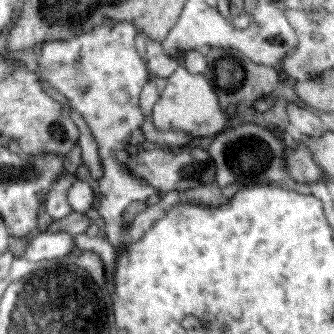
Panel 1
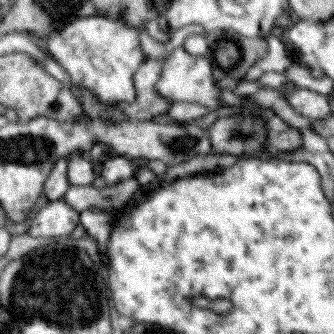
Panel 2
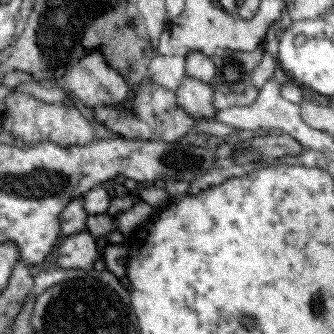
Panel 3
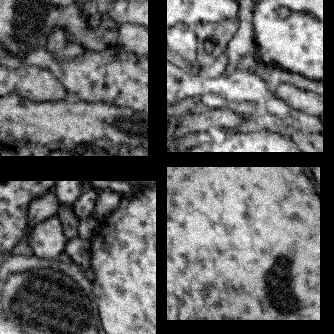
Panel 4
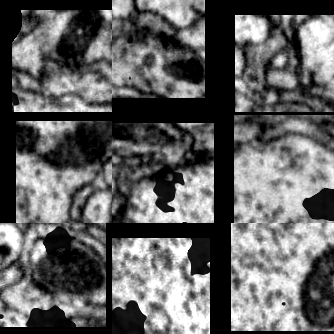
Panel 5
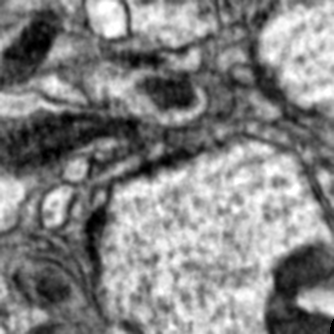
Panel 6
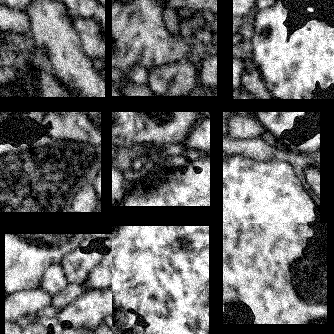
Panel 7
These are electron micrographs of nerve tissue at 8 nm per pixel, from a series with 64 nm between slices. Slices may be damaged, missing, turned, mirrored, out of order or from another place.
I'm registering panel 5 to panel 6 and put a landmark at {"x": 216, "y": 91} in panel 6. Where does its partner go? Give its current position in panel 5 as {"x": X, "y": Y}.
{"x": 254, "y": 96}

